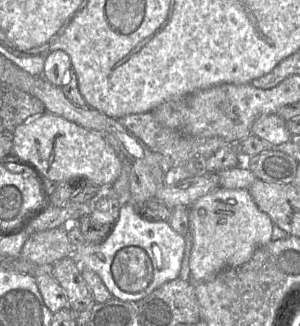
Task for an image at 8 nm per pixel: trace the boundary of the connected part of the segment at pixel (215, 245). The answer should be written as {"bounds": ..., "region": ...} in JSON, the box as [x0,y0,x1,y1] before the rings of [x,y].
{"bounds":[188,187,273,282],"region":[[[218,187],[188,207],[189,232],[193,237],[190,255],[192,282],[214,279],[225,269],[250,260],[254,251],[271,241],[273,222],[261,211],[248,189]]]}

